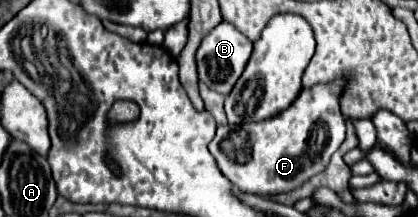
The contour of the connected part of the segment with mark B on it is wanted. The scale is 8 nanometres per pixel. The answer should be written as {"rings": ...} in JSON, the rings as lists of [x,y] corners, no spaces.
{"rings":[[[220,22],[200,44],[198,48],[198,74],[200,80],[204,84],[208,84],[212,90],[220,92],[220,94],[228,94],[232,90],[232,86],[236,84],[236,80],[240,78],[240,74],[246,68],[246,62],[250,60],[252,54],[252,42],[240,34],[232,24],[228,22]]]}

